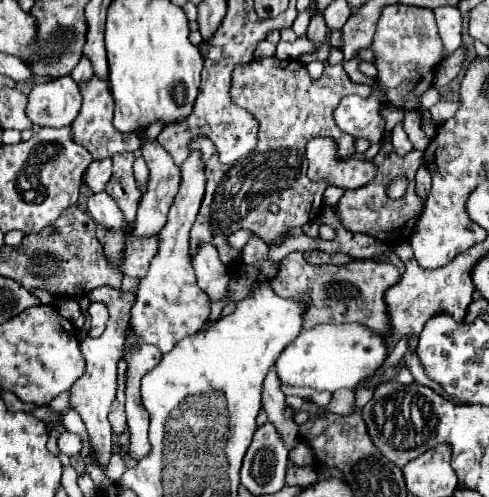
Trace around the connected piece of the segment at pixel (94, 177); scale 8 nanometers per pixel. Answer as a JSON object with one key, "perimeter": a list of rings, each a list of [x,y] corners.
{"perimeter":[[[93,160],[83,176],[83,184],[91,190],[91,192],[101,192],[105,188],[105,184],[111,178],[111,160]]]}

